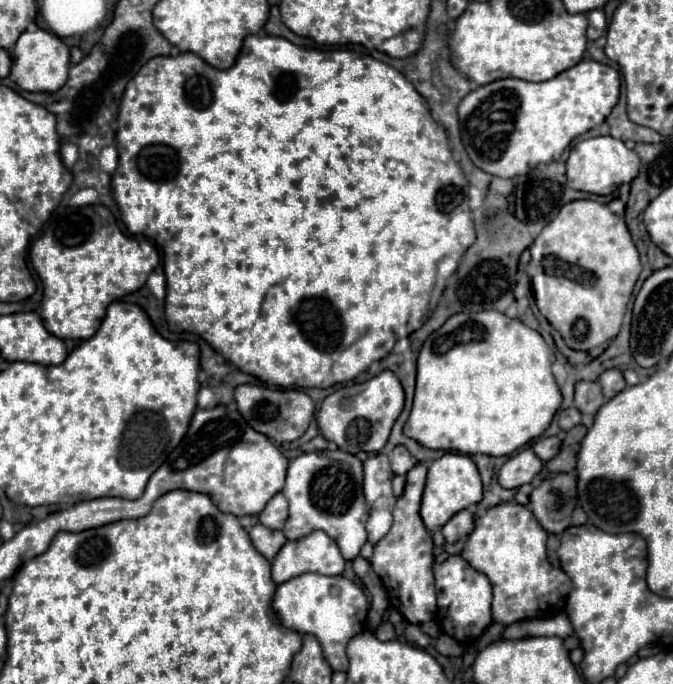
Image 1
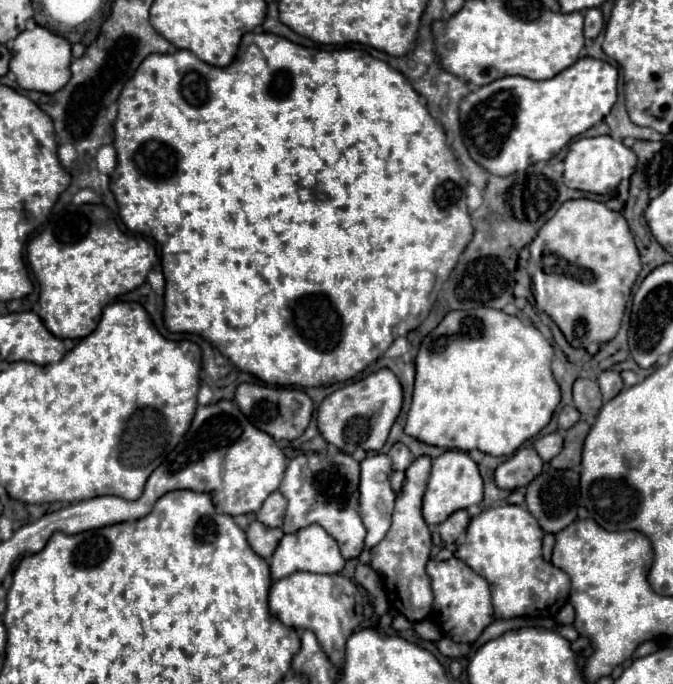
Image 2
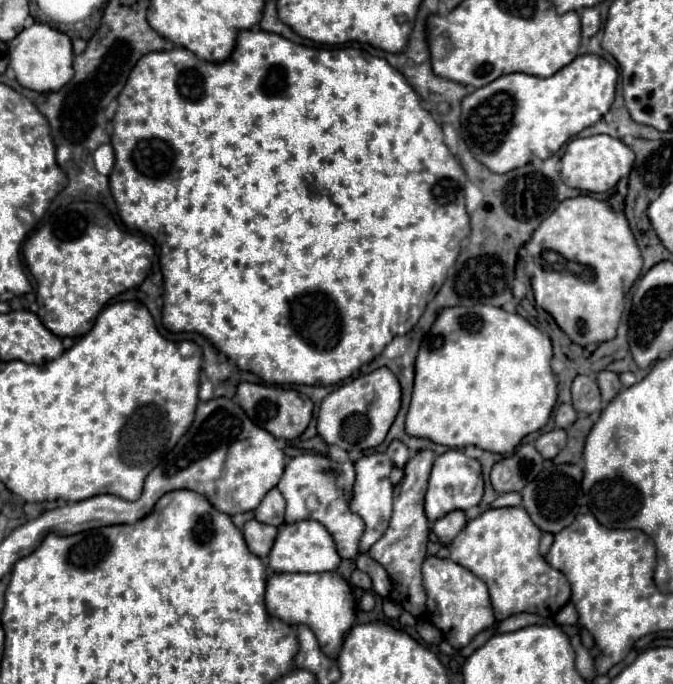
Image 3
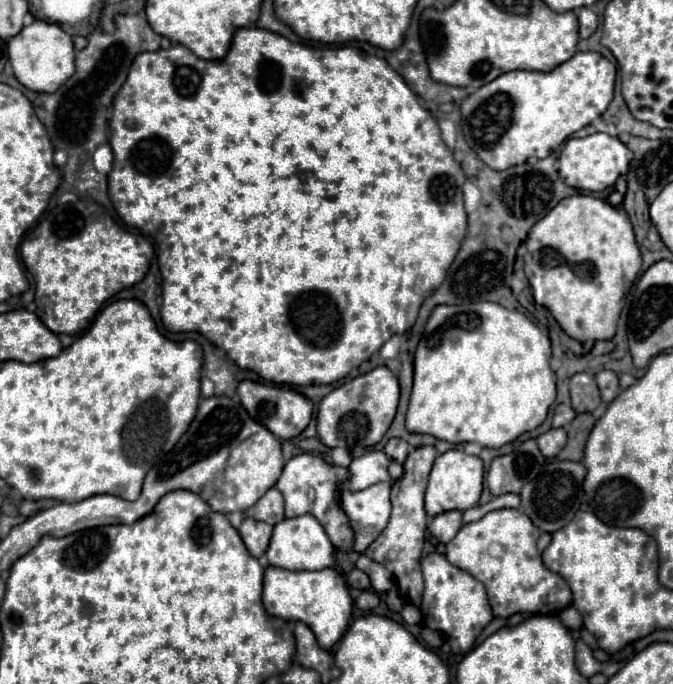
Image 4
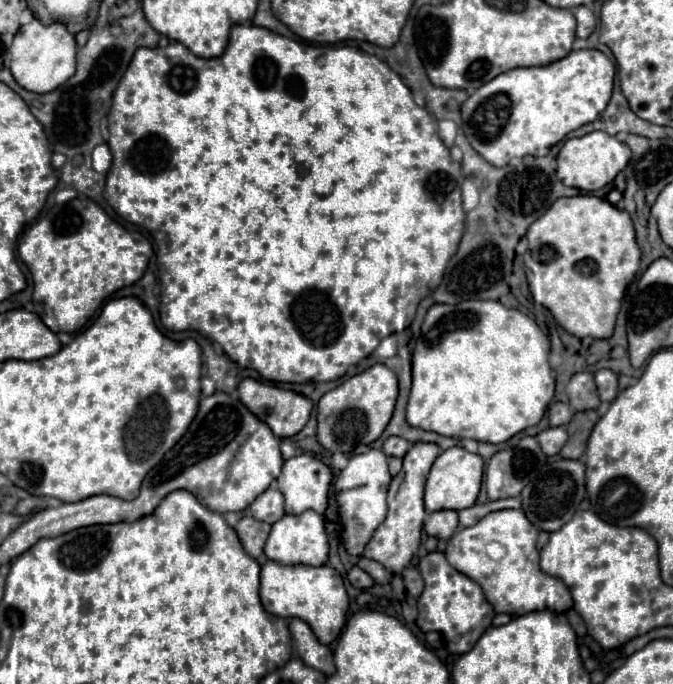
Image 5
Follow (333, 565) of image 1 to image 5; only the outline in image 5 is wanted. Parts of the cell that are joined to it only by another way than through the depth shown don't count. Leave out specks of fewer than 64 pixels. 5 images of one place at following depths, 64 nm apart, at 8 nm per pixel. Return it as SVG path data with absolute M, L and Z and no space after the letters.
M308 510L300 516L286 514L276 524L272 524L272 532L268 536L264 554L268 560L284 564L284 566L324 566L328 562L328 536L324 530L324 520L320 514Z

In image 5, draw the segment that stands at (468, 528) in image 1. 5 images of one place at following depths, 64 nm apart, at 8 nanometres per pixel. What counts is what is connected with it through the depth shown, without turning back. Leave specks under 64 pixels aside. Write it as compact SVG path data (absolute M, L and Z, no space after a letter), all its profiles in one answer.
M440 510L428 514L424 522L424 530L428 536L436 536L438 540L450 540L458 528L458 512L456 510Z

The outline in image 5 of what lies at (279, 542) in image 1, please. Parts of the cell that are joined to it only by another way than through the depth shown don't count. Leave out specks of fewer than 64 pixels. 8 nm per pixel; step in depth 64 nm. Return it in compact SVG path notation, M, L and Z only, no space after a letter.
M244 516L238 524L236 524L236 534L240 536L240 542L244 544L244 550L252 556L258 558L264 554L264 544L266 538L270 534L270 524L254 520L252 516Z

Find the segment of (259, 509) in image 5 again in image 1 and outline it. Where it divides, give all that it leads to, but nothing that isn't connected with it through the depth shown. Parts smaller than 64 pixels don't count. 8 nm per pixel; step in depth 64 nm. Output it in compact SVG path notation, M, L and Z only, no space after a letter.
M276 494L260 512L260 524L264 524L270 530L282 530L286 518L288 518L288 500L282 494Z

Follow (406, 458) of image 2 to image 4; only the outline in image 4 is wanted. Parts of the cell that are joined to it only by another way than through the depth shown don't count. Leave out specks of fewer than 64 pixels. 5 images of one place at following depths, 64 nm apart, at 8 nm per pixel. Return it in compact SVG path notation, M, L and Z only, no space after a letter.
M392 438L392 440L386 444L384 452L386 452L388 458L392 458L392 460L404 464L404 460L408 458L408 452L410 452L410 450L408 450L408 444L406 444L404 440L400 440L400 438Z

